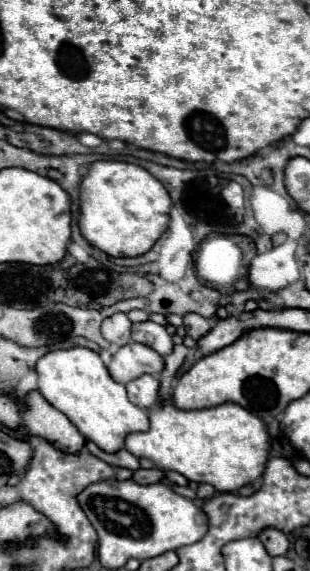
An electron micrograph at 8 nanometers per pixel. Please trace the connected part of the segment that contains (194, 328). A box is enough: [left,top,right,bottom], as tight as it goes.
[183,314,213,340]

